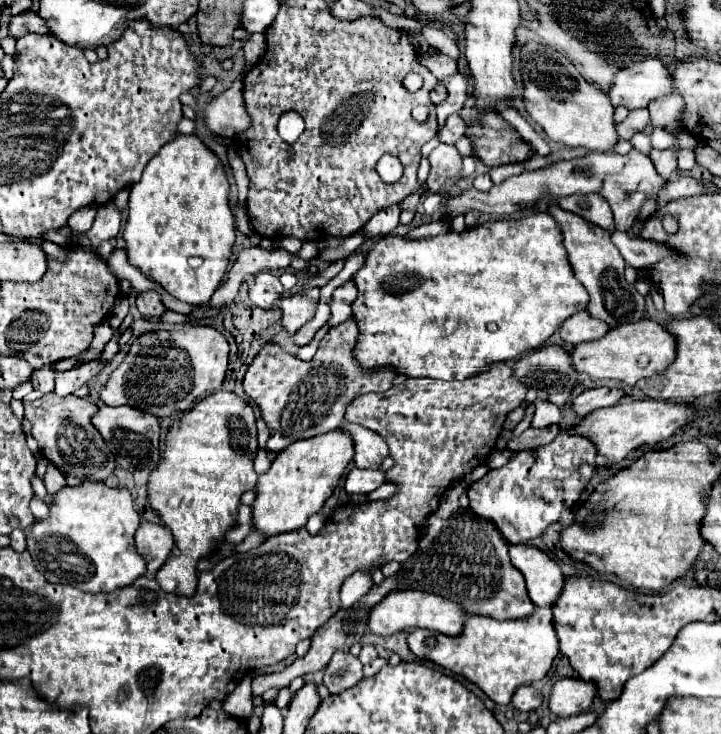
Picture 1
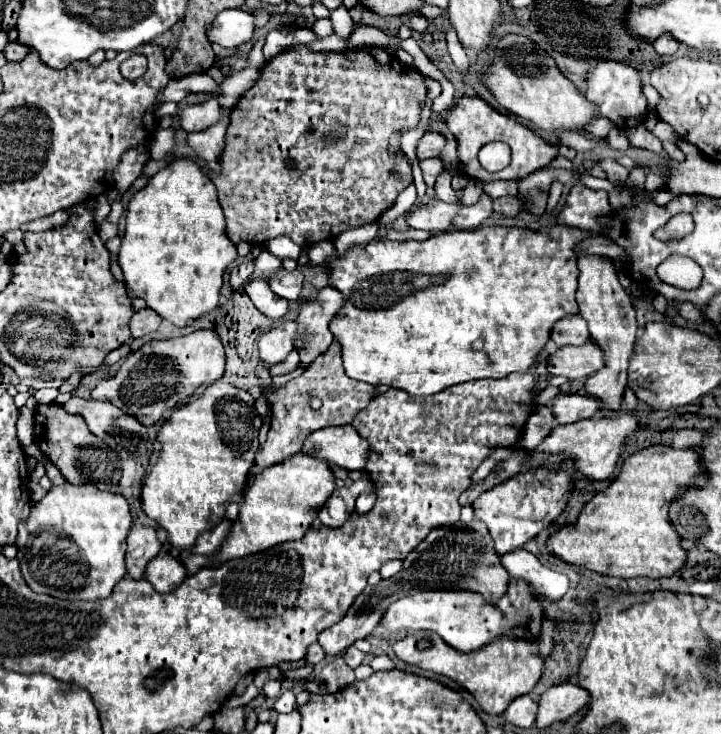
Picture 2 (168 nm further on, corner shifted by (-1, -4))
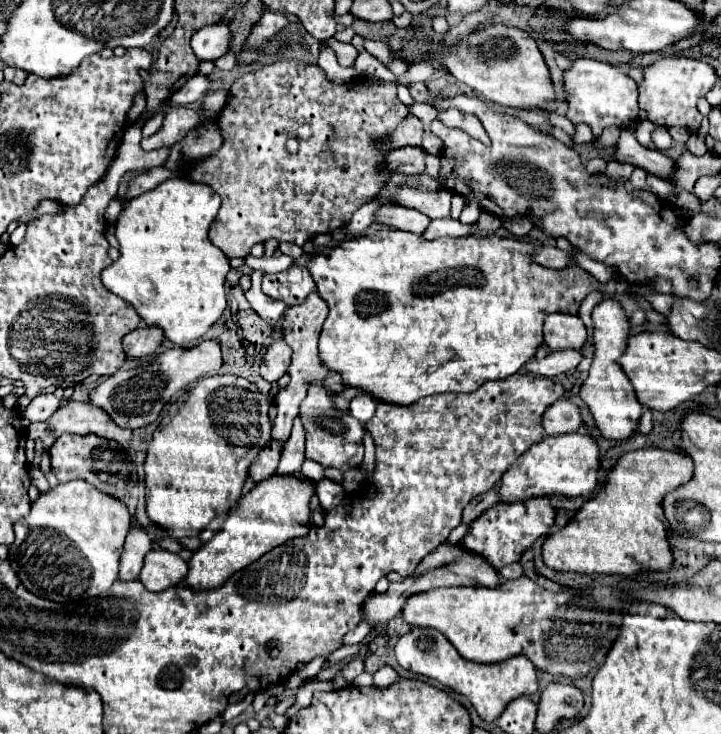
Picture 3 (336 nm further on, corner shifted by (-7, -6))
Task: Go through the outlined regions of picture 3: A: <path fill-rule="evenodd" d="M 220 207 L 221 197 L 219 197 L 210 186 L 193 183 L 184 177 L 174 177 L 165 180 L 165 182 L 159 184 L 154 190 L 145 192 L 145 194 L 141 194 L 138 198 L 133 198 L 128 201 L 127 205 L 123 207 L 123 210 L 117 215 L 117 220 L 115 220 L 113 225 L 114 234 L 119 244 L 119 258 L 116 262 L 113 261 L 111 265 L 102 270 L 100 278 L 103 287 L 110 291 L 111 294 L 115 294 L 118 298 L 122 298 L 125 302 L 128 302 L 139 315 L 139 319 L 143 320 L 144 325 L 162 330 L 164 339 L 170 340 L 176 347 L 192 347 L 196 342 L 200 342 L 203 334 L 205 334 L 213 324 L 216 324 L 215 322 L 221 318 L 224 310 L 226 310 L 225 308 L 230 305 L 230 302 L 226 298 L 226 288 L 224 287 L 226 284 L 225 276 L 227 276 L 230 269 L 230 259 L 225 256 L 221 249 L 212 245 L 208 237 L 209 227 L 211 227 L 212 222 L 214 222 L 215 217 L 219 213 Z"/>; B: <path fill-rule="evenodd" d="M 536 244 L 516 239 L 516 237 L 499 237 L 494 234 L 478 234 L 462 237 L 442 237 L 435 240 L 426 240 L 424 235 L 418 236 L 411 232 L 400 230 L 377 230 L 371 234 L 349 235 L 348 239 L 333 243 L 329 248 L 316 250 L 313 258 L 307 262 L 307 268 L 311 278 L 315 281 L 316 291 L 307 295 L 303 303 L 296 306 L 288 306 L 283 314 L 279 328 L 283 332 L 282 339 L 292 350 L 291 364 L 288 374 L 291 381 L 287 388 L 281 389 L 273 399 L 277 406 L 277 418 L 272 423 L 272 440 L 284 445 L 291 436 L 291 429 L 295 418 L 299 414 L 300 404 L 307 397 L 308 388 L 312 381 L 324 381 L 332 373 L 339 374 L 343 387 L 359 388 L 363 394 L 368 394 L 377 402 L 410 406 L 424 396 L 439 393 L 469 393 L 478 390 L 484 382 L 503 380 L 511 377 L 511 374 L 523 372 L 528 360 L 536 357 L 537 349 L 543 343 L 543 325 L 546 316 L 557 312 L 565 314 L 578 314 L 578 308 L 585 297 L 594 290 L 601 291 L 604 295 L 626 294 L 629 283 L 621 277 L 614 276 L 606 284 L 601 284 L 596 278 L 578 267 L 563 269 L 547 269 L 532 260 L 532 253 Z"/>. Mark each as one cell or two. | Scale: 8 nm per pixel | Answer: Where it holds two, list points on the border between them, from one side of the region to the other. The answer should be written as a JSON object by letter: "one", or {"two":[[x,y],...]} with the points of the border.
{"A":"one","B":{"two":[[317,291],[328,308],[317,340],[318,357],[320,362],[332,372]]}}

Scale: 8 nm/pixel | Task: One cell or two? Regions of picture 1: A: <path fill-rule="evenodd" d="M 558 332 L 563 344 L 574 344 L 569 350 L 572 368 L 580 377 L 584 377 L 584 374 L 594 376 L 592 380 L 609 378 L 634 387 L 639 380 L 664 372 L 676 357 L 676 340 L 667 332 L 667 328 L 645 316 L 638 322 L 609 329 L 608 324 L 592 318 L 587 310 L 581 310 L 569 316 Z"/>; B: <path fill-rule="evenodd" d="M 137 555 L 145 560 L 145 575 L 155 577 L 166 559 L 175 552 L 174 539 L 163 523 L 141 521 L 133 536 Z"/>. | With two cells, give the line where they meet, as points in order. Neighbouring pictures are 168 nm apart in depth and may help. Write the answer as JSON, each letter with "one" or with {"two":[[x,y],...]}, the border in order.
{"A":{"two":[[609,329],[597,339],[591,339],[574,345]]},"B":"one"}

